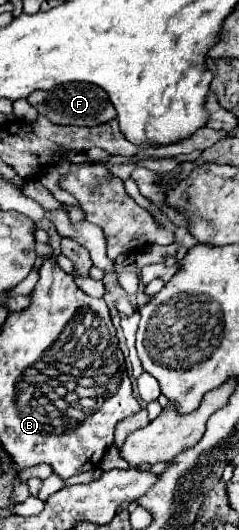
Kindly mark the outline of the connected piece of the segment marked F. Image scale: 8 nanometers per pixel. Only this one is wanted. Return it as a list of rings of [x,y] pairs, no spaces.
[[[68,83],[68,85],[60,85],[56,89],[50,89],[50,91],[34,91],[34,93],[30,93],[30,97],[26,101],[32,107],[36,107],[36,111],[40,115],[48,117],[56,125],[96,127],[96,125],[102,125],[116,117],[116,109],[108,101],[106,93],[90,83]]]

